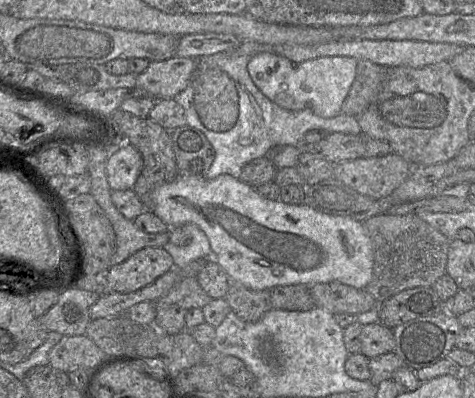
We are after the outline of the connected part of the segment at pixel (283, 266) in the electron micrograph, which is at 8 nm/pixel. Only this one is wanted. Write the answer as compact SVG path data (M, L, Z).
M219 175L217 178L208 180L203 176L177 176L173 181L161 185L153 193L151 210L169 228L181 228L186 224L197 225L208 237L212 258L226 272L230 280L237 281L252 290L271 290L277 286L304 285L311 286L316 283L341 282L342 284L356 289L365 289L372 278L372 244L368 237L364 222L359 222L350 217L330 216L315 211L303 204L289 205L282 201L271 201L261 196L255 187L234 178L231 175Z

